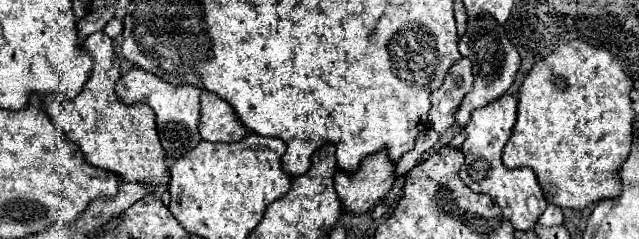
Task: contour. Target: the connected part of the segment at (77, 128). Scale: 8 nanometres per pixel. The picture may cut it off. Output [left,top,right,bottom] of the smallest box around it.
[44,33,170,187]

